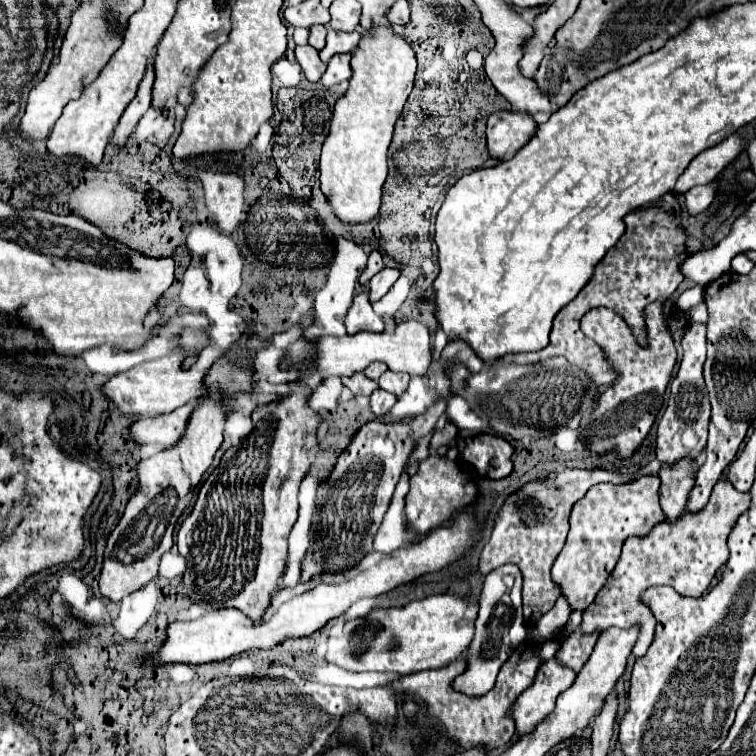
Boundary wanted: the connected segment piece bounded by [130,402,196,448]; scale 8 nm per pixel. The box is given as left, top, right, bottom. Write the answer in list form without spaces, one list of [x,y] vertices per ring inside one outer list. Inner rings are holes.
[[[188,402],[182,408],[160,414],[156,418],[142,418],[132,424],[130,434],[138,444],[158,444],[164,448],[172,448],[180,442],[180,436],[184,436],[184,428],[194,412],[196,404]]]

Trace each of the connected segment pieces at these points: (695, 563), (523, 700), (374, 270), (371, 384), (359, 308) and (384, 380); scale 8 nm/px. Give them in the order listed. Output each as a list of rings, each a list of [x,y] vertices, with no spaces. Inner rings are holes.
[[[718,480],[710,502],[698,514],[684,514],[676,524],[658,524],[646,538],[628,538],[622,548],[622,556],[608,576],[604,588],[598,592],[594,604],[582,614],[580,628],[586,634],[604,632],[610,626],[632,628],[640,626],[640,635],[632,654],[636,658],[646,654],[654,637],[656,619],[647,606],[640,604],[640,594],[654,584],[672,586],[680,596],[698,598],[706,592],[718,568],[728,560],[728,534],[736,518],[750,506],[750,494],[740,494],[726,480]]]
[[[550,658],[546,664],[542,664],[532,688],[528,688],[514,704],[516,730],[528,732],[538,722],[542,722],[542,718],[546,718],[554,710],[558,694],[568,690],[574,684],[576,676],[578,674],[572,672],[572,668],[560,664],[556,658]],[[524,718],[526,718],[526,728],[524,728]]]
[[[374,250],[374,252],[368,256],[368,264],[366,264],[364,272],[360,274],[360,284],[362,284],[362,286],[368,284],[370,278],[372,278],[374,274],[378,274],[382,268],[384,268],[384,264],[382,264],[382,254],[380,254],[378,250]]]
[[[356,372],[356,374],[350,376],[350,378],[344,376],[344,378],[342,378],[342,384],[348,386],[348,388],[352,390],[352,394],[364,394],[364,396],[370,396],[370,394],[378,388],[376,380],[366,378],[364,372]]]
[[[358,294],[344,318],[348,334],[356,334],[360,330],[370,330],[370,332],[382,332],[384,322],[382,318],[372,310],[372,304],[368,300],[368,294]]]
[[[386,370],[386,372],[378,378],[380,388],[386,390],[386,392],[392,392],[392,394],[396,394],[396,396],[400,396],[400,394],[408,388],[408,382],[410,382],[410,376],[408,376],[408,374],[392,372],[392,370]]]

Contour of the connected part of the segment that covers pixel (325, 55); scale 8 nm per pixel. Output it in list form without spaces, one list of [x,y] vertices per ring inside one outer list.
[[[330,30],[326,38],[326,46],[320,50],[320,60],[328,62],[334,54],[344,54],[344,52],[354,52],[354,48],[360,42],[358,32],[336,32]]]

